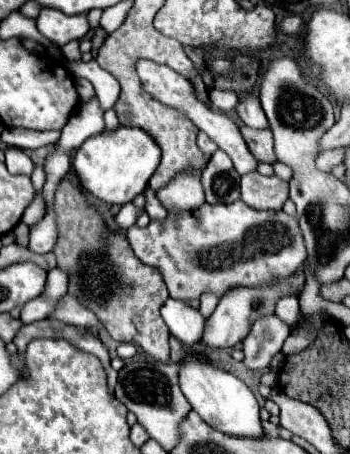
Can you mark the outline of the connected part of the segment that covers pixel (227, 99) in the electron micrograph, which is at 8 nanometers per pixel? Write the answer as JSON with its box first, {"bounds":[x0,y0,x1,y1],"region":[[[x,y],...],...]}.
{"bounds":[211,91,239,112],"region":[[[211,91],[211,105],[219,108],[223,112],[233,110],[239,103],[239,97],[233,91]]]}

